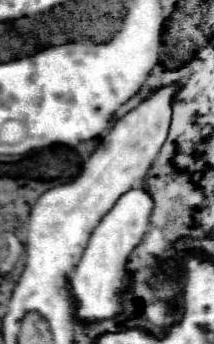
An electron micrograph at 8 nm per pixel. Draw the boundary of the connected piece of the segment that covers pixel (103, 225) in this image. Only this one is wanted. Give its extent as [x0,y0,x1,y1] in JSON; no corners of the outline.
[71,188,153,326]

